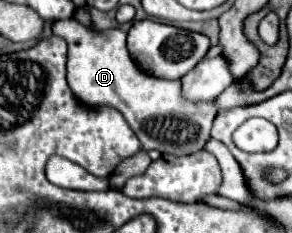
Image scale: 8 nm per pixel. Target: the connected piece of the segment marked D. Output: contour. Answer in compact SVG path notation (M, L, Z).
M71 18L54 21L52 33L67 40L67 82L69 82L71 90L75 92L75 96L79 100L83 100L83 104L89 104L89 106L113 106L113 108L117 108L121 114L125 114L125 120L129 122L129 126L133 128L133 132L137 134L137 138L143 144L143 150L139 154L123 160L117 166L115 174L111 176L111 188L121 190L123 182L127 178L143 174L147 168L147 162L149 162L149 156L147 156L149 150L159 150L161 154L173 154L173 156L187 156L187 154L195 154L195 152L203 150L205 142L209 140L209 130L211 130L213 118L217 116L215 100L191 102L191 100L183 98L183 94L181 94L181 80L159 80L157 76L143 72L137 66L137 62L129 56L127 34L119 28L88 30L75 18Z

